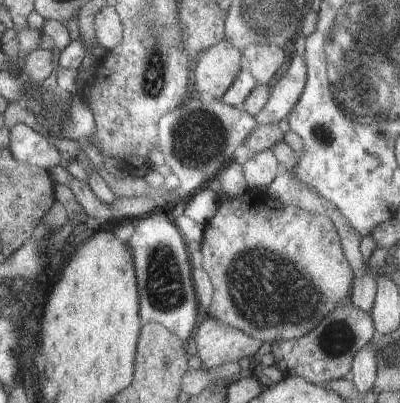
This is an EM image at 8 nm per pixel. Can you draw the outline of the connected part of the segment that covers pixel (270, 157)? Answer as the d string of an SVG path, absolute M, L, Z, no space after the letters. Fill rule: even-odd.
M271 149L251 154L242 166L248 188L268 186L281 170L277 157Z

